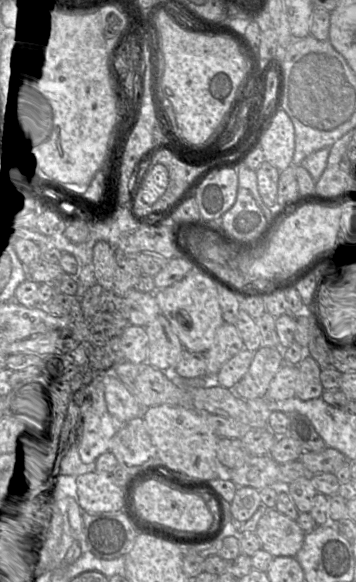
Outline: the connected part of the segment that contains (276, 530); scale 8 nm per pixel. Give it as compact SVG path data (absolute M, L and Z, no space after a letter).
M269 509L260 518L255 533L258 536L261 549L273 557L295 557L301 549L304 531L296 520Z

